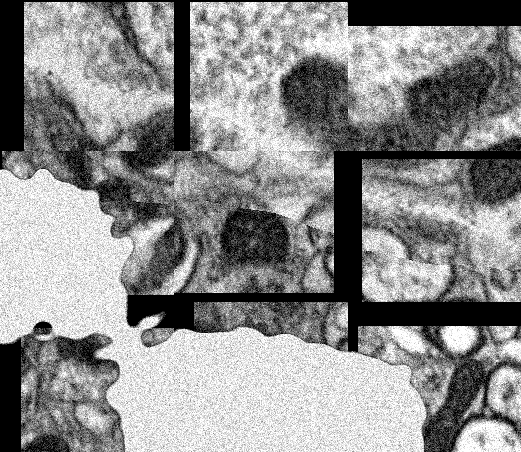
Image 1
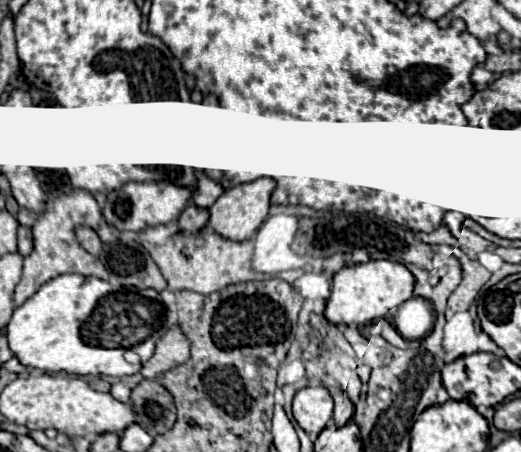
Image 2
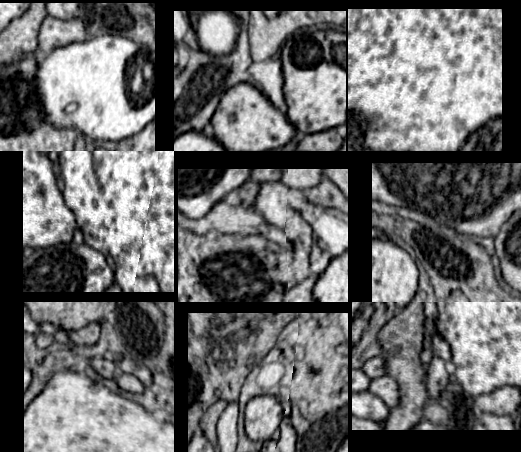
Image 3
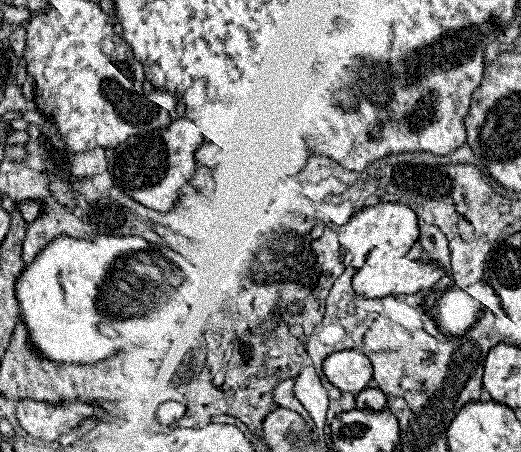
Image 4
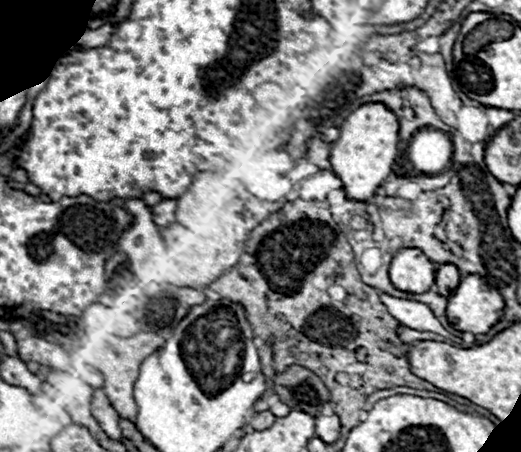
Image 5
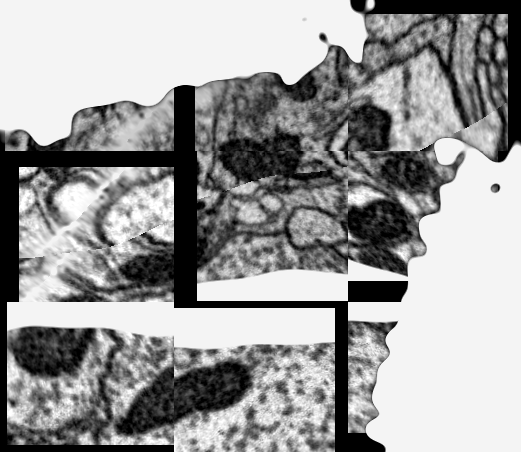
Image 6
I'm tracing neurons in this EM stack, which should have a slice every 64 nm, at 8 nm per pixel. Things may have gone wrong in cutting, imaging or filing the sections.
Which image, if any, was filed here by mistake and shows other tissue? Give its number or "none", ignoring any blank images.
none

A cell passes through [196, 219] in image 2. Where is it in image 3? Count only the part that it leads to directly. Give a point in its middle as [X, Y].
[249, 190]

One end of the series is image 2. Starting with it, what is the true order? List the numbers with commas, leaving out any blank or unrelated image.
2, 5, 6, 4, 1, 3

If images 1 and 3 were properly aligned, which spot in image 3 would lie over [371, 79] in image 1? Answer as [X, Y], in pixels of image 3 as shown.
[433, 115]

